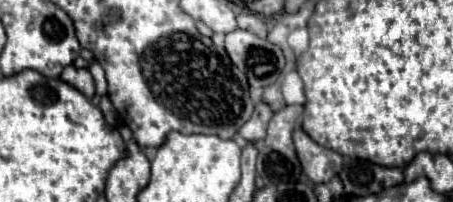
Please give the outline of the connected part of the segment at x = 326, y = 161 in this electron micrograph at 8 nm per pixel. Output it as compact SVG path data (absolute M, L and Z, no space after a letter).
M294 130L294 146L296 156L302 164L302 172L314 182L324 184L332 176L336 176L342 168L342 156L334 150L328 150L320 144L316 144L304 130Z

